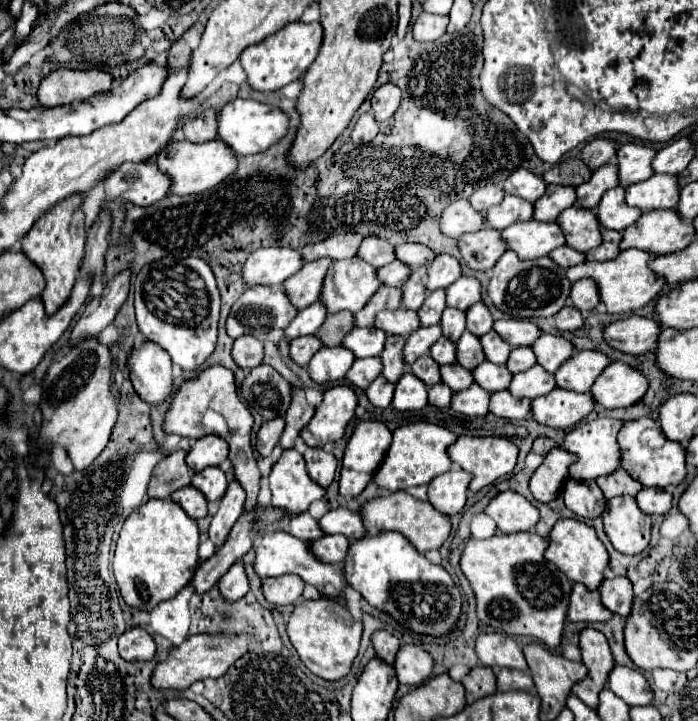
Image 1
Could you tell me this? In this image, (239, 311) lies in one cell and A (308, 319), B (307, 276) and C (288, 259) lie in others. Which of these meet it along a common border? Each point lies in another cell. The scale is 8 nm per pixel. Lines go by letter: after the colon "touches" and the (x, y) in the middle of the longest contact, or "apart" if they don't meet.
A: touches (292, 320)
B: touches (290, 298)
C: touches (266, 285)

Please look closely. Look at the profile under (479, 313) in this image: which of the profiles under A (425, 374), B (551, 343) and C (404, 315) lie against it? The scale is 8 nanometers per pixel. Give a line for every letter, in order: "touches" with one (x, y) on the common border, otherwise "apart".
A: apart
B: apart
C: apart

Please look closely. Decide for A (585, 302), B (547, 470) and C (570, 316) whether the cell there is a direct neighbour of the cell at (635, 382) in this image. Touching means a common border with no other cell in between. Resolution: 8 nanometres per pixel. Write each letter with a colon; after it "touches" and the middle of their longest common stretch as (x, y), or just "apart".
A: apart
B: apart
C: apart

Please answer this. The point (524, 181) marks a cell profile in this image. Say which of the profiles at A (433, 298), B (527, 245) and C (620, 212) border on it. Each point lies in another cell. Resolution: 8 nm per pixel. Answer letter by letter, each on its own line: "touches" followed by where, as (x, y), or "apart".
A: apart
B: apart
C: apart

